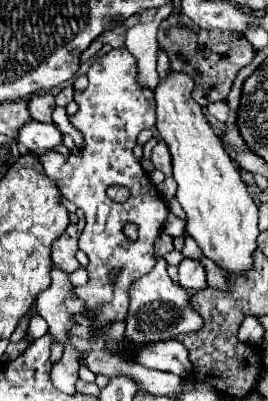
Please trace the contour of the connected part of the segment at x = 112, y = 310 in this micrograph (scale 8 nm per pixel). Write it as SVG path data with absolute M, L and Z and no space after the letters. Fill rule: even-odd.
M125 46L111 50L105 56L99 56L89 72L89 86L87 90L79 92L75 90L75 102L79 104L79 112L75 116L71 116L71 124L83 134L83 148L79 148L77 154L57 154L57 152L47 152L39 156L39 162L45 168L45 174L57 184L61 196L65 196L67 200L71 200L77 208L81 208L85 212L85 220L87 226L79 236L79 250L83 250L89 258L89 264L85 266L87 274L89 274L89 282L85 286L73 288L73 296L79 298L83 302L85 314L93 320L91 324L91 334L99 336L103 334L113 322L123 322L127 318L127 290L131 286L131 282L135 278L141 278L143 274L147 274L147 270L151 270L151 266L155 264L155 256L153 256L153 244L161 234L161 226L169 214L167 204L163 202L163 198L159 196L155 184L151 182L149 174L141 168L141 162L133 156L133 148L137 144L137 136L141 130L145 128L153 128L155 126L155 100L153 100L153 92L141 88L135 82L135 74L137 74L137 64L135 58L127 52ZM113 184L121 184L125 188L129 188L131 196L129 200L125 200L123 204L111 200L105 190ZM127 224L135 224L137 226L137 240L129 240L123 232L123 228ZM115 270L117 272L117 282L115 286L107 280L107 274Z

